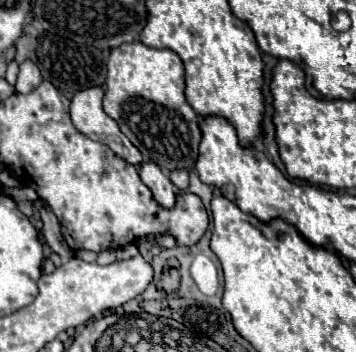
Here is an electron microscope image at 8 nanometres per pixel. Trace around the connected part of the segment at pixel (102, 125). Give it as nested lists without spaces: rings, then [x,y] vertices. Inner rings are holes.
[[[88,88],[78,92],[70,104],[72,124],[88,138],[106,144],[118,158],[140,168],[142,154],[120,132],[118,124],[110,116],[106,116],[106,112],[102,110],[102,96],[102,88]]]

